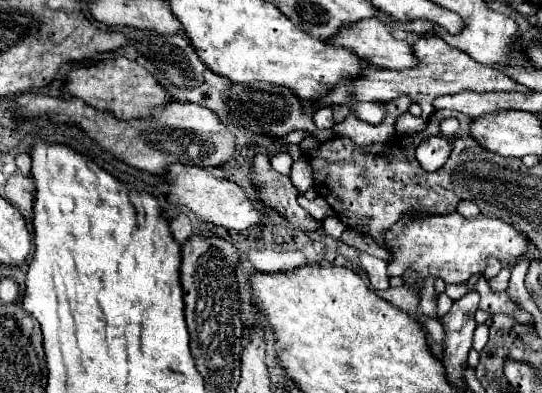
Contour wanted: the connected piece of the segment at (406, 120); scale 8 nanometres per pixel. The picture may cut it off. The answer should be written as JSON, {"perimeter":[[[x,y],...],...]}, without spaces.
{"perimeter":[[[409,111],[403,113],[403,115],[399,115],[397,121],[395,121],[395,129],[397,129],[399,135],[419,133],[419,131],[425,129],[425,125],[427,125],[427,123],[423,121],[423,117],[413,117]]]}

